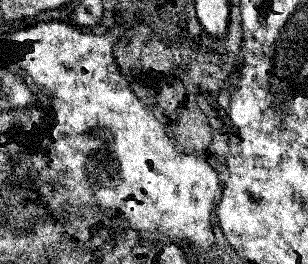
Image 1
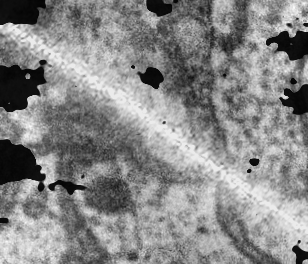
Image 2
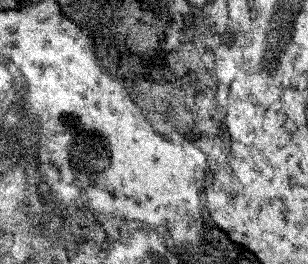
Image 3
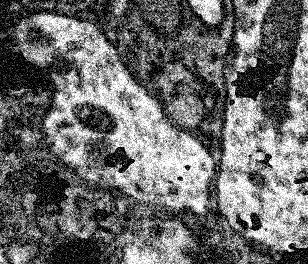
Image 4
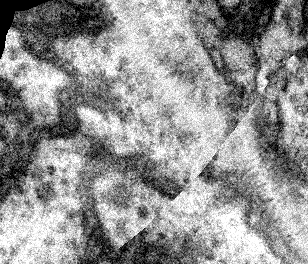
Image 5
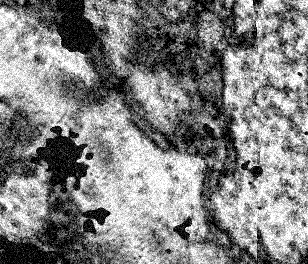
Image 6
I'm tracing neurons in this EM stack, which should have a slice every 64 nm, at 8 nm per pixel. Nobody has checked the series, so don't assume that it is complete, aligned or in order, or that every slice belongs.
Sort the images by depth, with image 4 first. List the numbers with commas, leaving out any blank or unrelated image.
4, 1, 3, 6, 2, 5

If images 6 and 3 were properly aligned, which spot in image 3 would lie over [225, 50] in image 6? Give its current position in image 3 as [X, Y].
[219, 43]

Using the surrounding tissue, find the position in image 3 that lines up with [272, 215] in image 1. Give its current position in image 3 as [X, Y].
[259, 201]

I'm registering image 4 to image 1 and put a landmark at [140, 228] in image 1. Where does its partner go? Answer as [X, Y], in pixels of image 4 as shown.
[139, 209]

